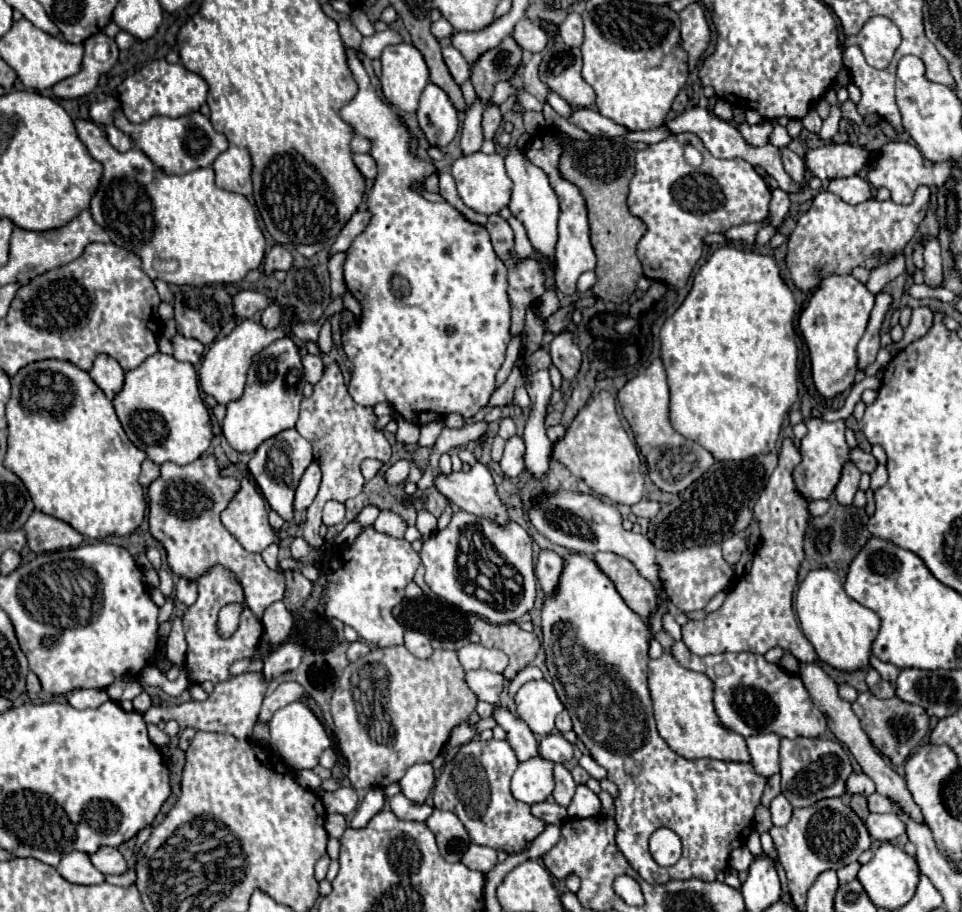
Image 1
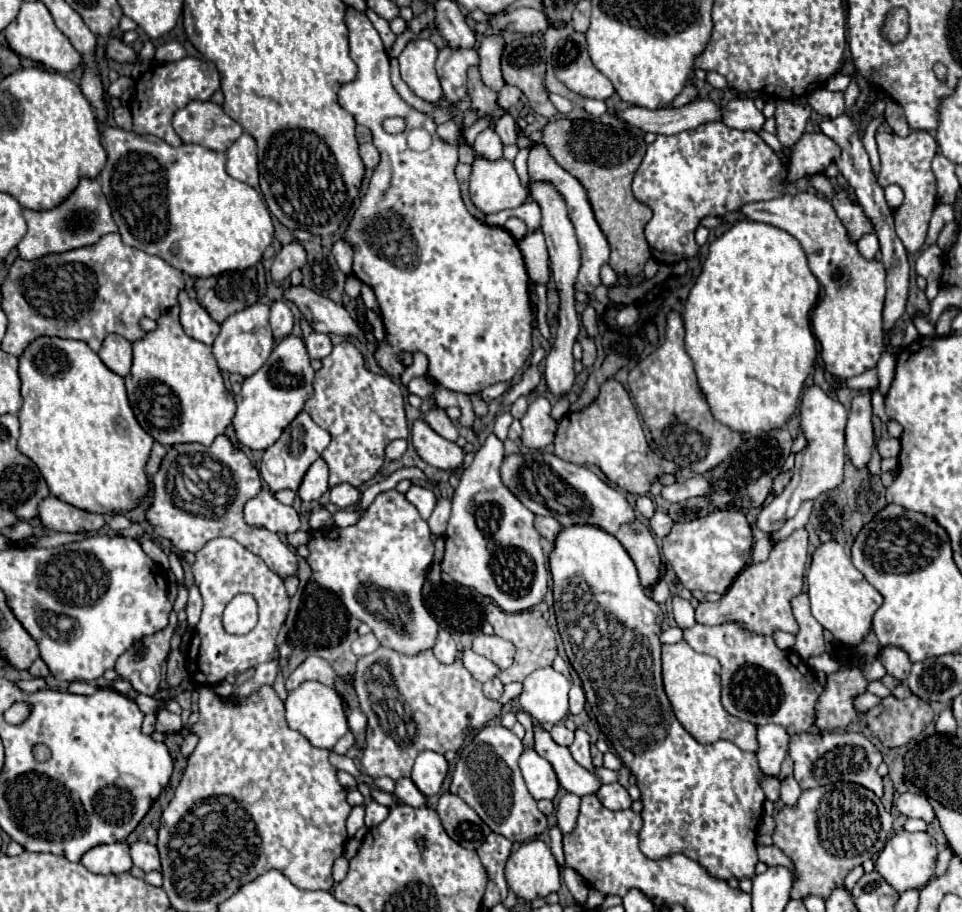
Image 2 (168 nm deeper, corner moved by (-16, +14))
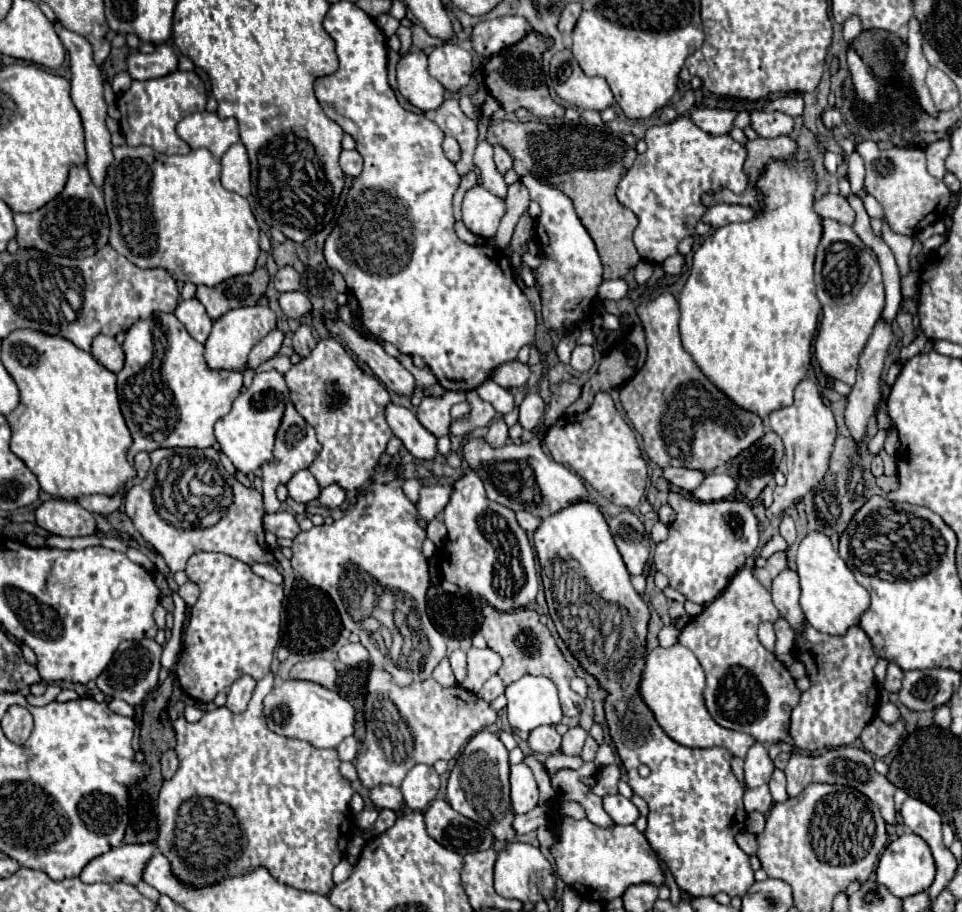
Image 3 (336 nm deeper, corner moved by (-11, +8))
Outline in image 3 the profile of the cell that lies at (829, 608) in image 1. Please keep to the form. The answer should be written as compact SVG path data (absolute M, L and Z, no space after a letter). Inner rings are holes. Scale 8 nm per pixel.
M809 532L801 540L797 550L797 574L801 584L801 610L807 622L823 634L841 636L869 608L869 592L857 584L853 572L847 568L839 552L833 548L829 536L823 532Z

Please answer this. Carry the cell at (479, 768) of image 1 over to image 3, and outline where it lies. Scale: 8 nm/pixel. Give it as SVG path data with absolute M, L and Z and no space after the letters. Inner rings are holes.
M481 730L477 732L461 756L457 758L449 782L447 800L463 816L483 824L499 840L509 840L515 836L511 822L511 798L509 798L509 752L497 734Z

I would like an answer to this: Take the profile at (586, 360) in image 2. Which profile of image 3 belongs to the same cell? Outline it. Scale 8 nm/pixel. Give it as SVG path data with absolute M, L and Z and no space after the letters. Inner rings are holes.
M575 346L571 354L571 366L577 372L587 372L593 366L593 348L591 346Z

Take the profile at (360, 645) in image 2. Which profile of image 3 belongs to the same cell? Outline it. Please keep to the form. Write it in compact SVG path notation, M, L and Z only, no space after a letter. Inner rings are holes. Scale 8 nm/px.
M347 644L337 652L339 662L347 664L347 666L355 666L359 662L367 660L367 650L361 644Z

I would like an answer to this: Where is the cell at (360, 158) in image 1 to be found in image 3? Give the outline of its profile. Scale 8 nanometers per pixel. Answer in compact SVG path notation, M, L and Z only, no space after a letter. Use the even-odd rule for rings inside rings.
M343 150L341 156L339 156L339 166L341 166L343 174L357 176L361 172L361 168L363 168L363 158L355 150Z

